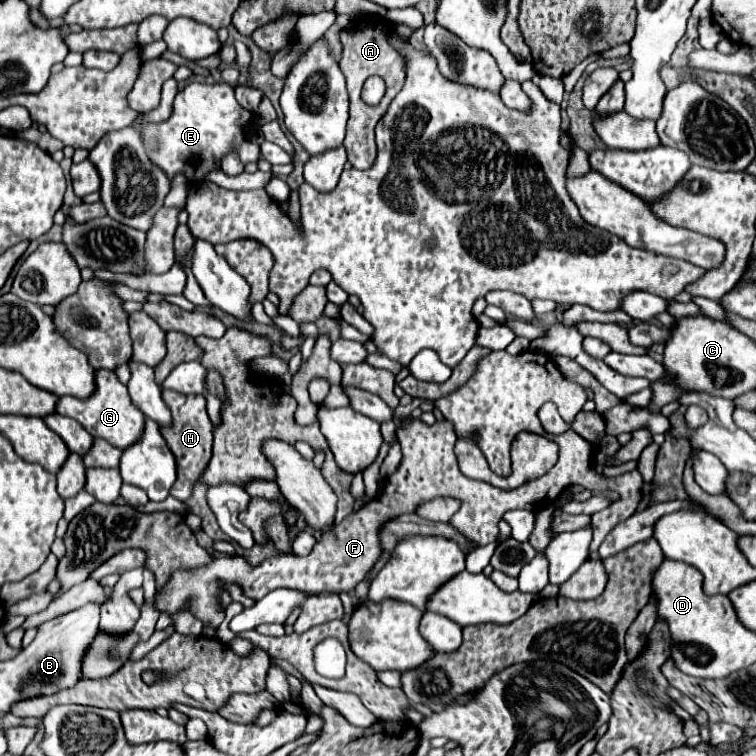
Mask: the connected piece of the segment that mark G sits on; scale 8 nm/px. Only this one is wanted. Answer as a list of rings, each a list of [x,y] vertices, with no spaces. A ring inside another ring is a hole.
[[[98,369],[96,371],[96,391],[88,399],[76,397],[60,397],[56,405],[56,413],[76,419],[90,435],[96,439],[106,439],[110,445],[118,449],[128,449],[132,443],[142,439],[144,435],[144,413],[130,401],[126,385],[122,385],[114,371]]]

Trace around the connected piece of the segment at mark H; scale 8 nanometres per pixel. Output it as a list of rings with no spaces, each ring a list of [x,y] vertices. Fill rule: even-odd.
[[[162,391],[164,403],[172,411],[172,427],[162,427],[162,435],[170,447],[170,451],[176,457],[178,465],[178,479],[172,485],[170,495],[178,501],[186,501],[192,497],[192,489],[198,483],[200,475],[204,473],[204,467],[208,467],[208,459],[212,457],[212,421],[206,413],[206,399],[204,395],[182,395],[176,391]]]

